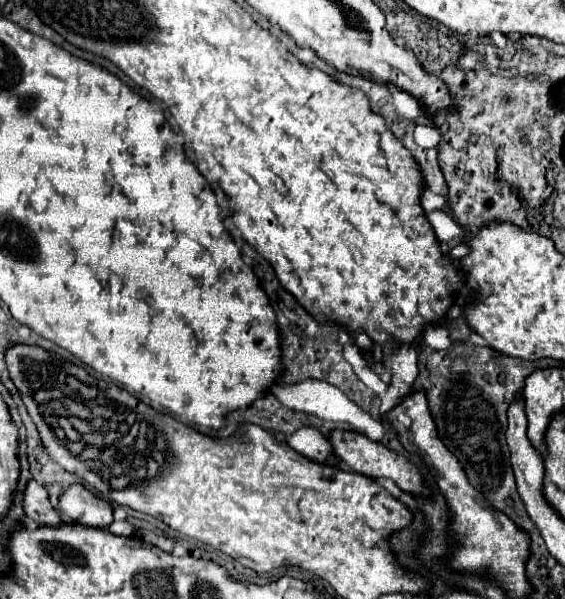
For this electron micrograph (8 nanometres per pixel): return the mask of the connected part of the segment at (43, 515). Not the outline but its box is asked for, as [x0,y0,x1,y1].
[24,479,60,525]

